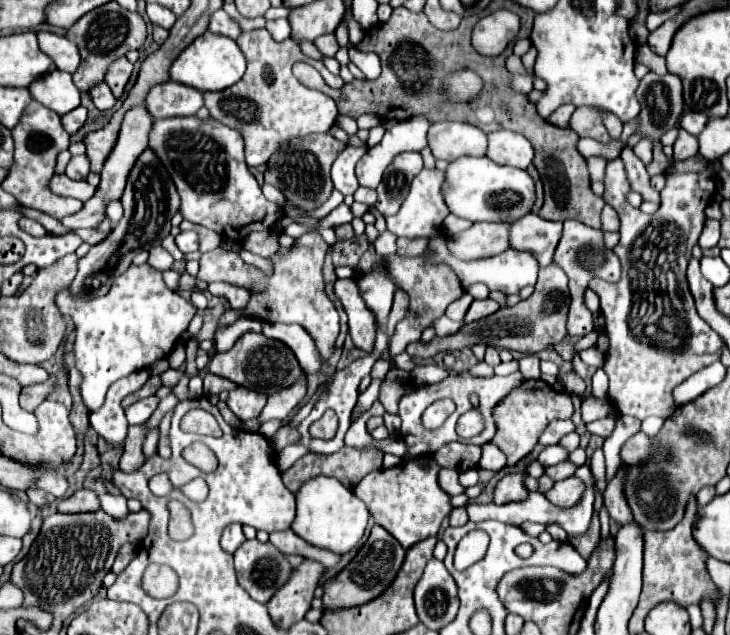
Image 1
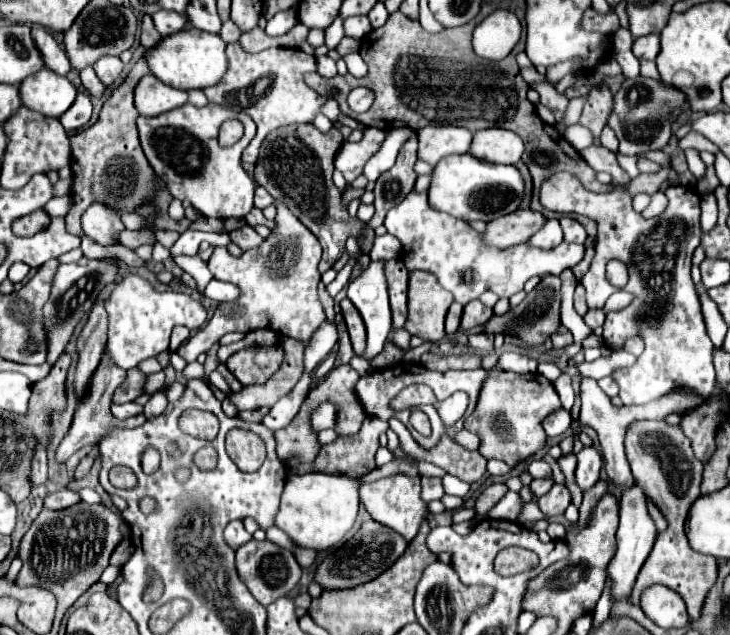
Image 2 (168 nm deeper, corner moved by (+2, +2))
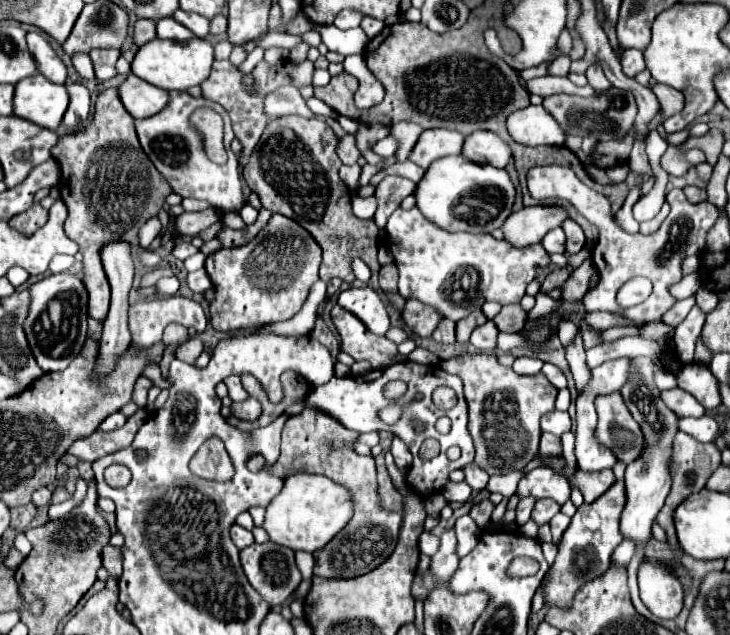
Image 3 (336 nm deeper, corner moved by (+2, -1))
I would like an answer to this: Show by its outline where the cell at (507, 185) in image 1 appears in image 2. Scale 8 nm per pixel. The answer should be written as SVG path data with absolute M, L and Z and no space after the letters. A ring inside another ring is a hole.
M469 153L449 155L435 165L427 195L429 195L429 205L433 209L449 213L451 217L465 221L477 221L477 219L493 221L501 215L519 209L519 203L523 199L523 179L517 167L511 165L485 163Z

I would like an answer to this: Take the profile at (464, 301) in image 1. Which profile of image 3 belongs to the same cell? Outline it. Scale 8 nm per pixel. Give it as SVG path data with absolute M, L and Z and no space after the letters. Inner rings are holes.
M443 318L433 332L433 340L439 344L455 344L455 322Z

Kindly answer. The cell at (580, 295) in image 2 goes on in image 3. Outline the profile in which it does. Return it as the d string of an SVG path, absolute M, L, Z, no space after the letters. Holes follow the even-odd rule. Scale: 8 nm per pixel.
M591 259L585 260L577 269L573 270L573 274L569 276L569 280L563 286L563 300L579 302L585 296L585 292L589 290L590 278L595 271L596 268Z

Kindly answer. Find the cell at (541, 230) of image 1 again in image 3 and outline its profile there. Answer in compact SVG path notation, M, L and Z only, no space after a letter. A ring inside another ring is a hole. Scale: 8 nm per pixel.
M553 228L551 232L545 234L545 238L541 240L541 244L543 244L543 248L549 254L553 254L553 252L563 254L565 252L565 232L561 228Z

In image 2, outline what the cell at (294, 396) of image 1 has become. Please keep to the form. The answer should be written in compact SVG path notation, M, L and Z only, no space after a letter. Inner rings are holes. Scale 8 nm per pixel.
M283 203L275 205L275 227L271 229L271 235L261 243L261 247L249 249L241 257L229 255L225 247L217 247L213 251L209 259L213 278L237 285L241 293L233 303L219 303L211 321L177 349L177 355L181 355L187 363L195 361L201 353L207 353L213 343L217 343L225 333L231 331L247 333L265 327L307 343L313 331L327 319L317 295L321 279L321 273L317 271L321 245L317 237L309 229L305 229L305 225L301 225L301 221Z

